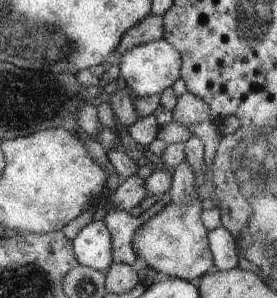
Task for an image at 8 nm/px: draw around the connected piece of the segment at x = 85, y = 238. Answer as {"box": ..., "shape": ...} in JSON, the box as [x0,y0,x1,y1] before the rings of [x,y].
{"box":[72,221,114,273],"shape":[[[92,221],[72,240],[72,250],[80,265],[106,273],[114,263],[112,239],[104,221]]]}

